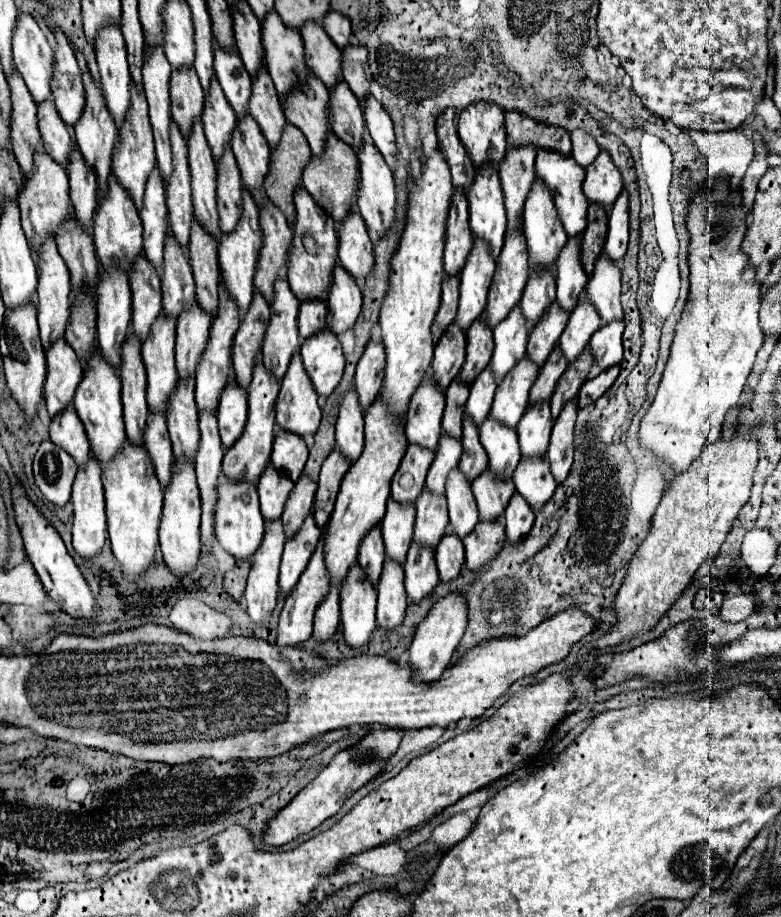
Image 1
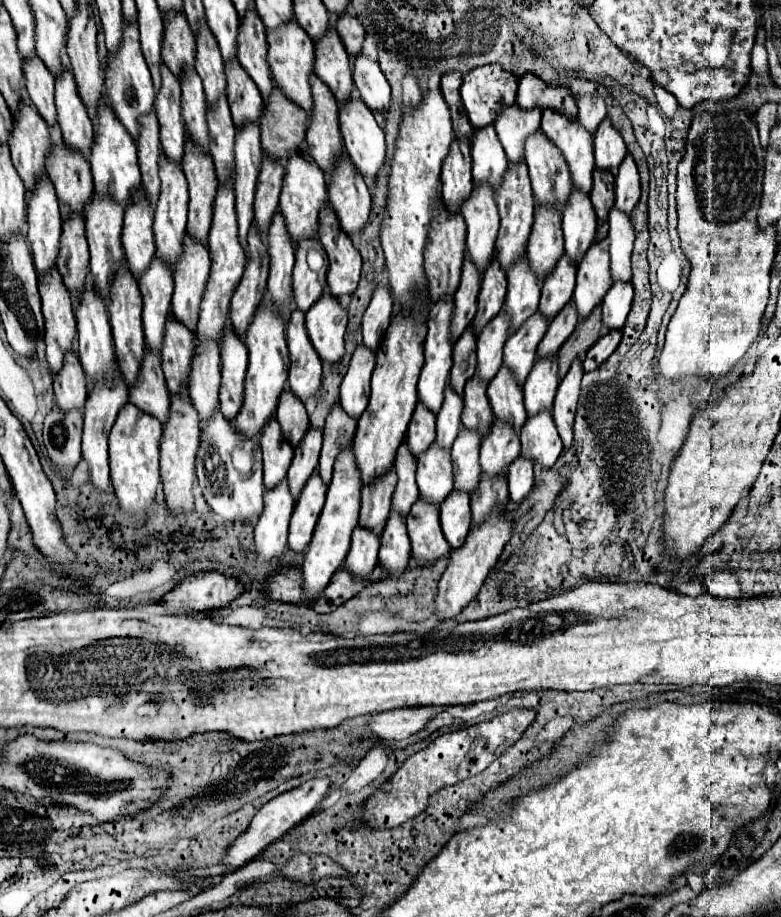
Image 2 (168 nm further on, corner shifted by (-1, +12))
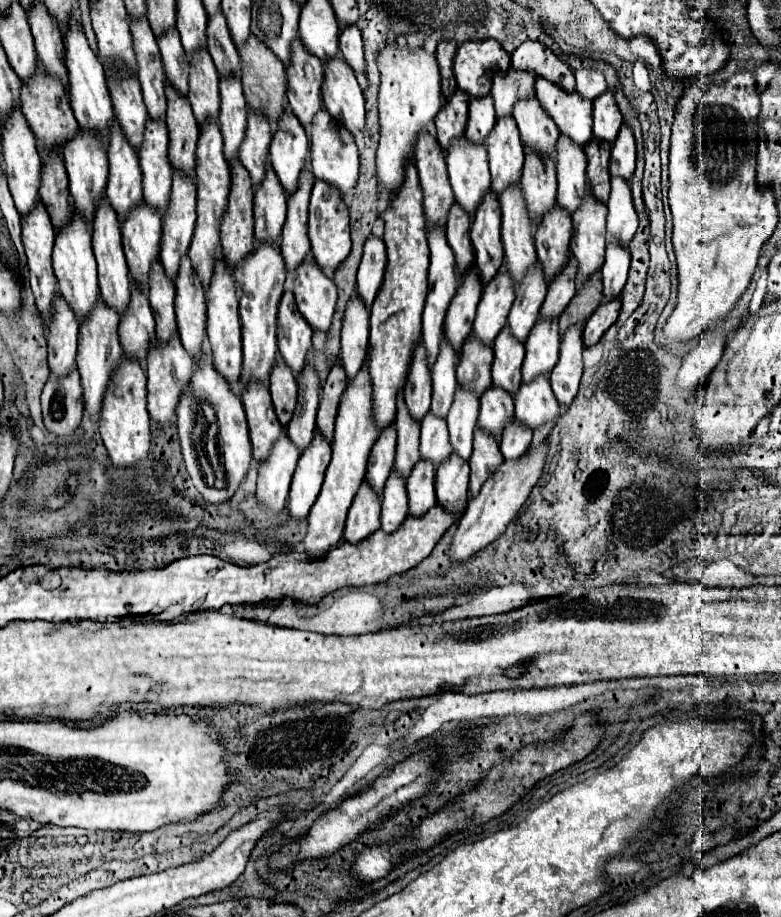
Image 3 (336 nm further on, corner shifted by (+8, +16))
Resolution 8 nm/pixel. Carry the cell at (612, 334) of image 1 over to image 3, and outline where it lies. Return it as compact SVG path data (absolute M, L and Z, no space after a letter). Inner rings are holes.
M608 244L606 262L602 266L602 282L604 282L604 300L616 300L626 284L630 268L630 252L618 244Z

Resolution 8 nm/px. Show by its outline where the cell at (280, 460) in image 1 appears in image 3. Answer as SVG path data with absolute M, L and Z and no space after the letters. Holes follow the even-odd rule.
M278 362L270 374L270 396L272 396L274 412L282 426L288 426L294 414L294 408L298 404L296 392L298 392L298 386L290 368L284 362Z

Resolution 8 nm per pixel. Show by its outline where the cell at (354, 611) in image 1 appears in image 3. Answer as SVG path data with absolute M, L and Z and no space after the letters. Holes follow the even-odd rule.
M362 484L346 518L344 540L358 544L380 528L380 498L370 490L368 484Z

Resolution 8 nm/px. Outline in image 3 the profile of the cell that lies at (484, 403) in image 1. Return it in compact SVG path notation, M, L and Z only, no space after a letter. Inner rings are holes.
M500 270L482 292L478 312L474 318L474 338L484 346L492 346L494 338L506 324L506 316L514 304L514 286L506 270Z

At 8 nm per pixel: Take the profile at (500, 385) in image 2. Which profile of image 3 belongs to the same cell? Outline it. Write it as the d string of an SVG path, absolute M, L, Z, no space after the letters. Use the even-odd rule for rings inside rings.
M502 328L502 332L494 340L492 350L492 384L514 396L522 384L520 368L524 362L524 344L514 340L514 336L510 336L506 328Z

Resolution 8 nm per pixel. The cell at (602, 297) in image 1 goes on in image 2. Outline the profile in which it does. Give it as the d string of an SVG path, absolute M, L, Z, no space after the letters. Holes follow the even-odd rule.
M613 206L609 212L609 250L611 250L611 278L631 280L631 252L635 242L633 218Z

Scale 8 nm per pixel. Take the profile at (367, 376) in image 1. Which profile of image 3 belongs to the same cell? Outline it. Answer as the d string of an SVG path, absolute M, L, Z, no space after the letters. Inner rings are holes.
M370 236L364 244L364 256L358 268L358 296L368 308L372 308L374 298L382 286L386 264L388 256L384 242Z

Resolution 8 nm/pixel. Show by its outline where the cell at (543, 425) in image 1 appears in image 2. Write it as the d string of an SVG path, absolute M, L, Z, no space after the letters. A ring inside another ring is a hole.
M557 356L537 358L533 370L529 372L523 392L525 392L525 408L529 416L549 410L553 406L553 398L559 386L559 362Z

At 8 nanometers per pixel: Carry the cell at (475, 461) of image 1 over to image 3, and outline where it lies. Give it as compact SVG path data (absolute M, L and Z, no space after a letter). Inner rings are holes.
M470 336L468 344L462 348L460 364L456 368L458 386L472 390L476 396L482 396L492 386L492 358L492 348L480 344L474 336Z

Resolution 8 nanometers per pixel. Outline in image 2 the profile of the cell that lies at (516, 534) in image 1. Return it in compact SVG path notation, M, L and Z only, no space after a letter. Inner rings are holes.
M519 456L515 460L515 464L509 466L507 480L509 480L511 500L515 504L521 504L533 488L533 460L527 460L527 458Z

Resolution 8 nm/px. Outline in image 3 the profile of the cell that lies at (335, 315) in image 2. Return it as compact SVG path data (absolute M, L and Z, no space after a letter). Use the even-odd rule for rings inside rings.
M310 262L294 274L294 298L300 314L312 326L312 330L328 332L336 306L336 286L334 282Z

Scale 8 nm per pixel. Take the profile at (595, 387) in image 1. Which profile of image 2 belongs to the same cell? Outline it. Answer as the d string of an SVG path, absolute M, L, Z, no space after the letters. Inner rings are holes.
M607 330L587 352L585 360L583 360L583 368L585 372L599 368L611 354L613 350L619 346L621 340L621 330Z

